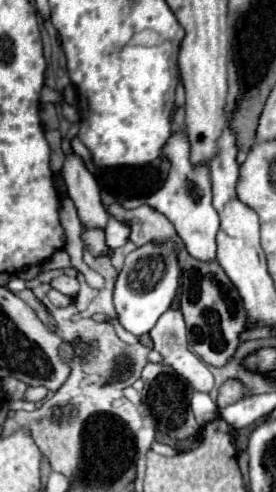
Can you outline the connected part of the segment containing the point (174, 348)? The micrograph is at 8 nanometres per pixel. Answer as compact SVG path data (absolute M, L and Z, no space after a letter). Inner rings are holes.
M168 310L156 322L150 332L154 350L164 356L164 362L170 364L178 376L188 380L194 390L210 392L214 388L214 378L210 368L188 350L186 344L186 326L180 310Z

